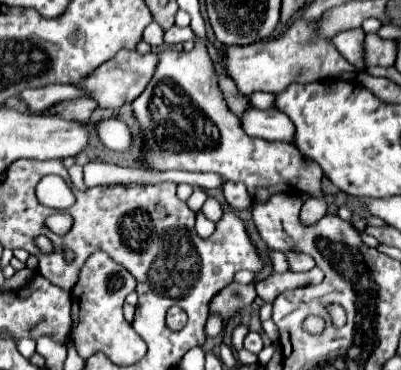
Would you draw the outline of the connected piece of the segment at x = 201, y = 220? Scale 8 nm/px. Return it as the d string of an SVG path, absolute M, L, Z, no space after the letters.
M197 213L195 230L200 237L207 238L214 232L215 224L202 213Z

